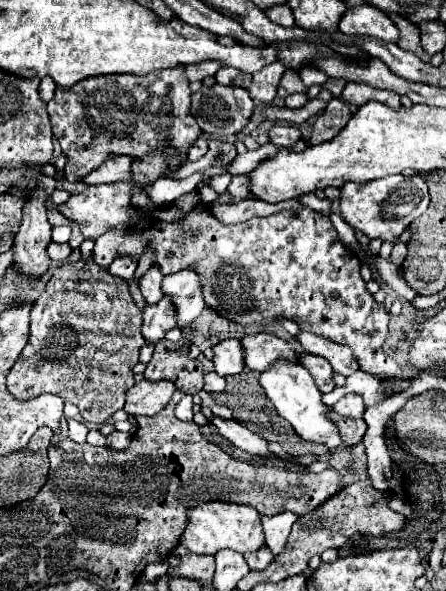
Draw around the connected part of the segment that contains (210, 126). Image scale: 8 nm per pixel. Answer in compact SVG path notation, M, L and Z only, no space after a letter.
M216 83L214 87L202 87L192 93L190 109L204 133L226 137L244 129L252 115L254 103L246 89Z

